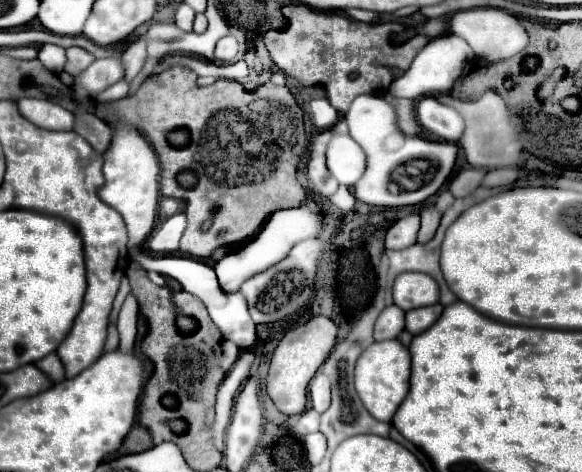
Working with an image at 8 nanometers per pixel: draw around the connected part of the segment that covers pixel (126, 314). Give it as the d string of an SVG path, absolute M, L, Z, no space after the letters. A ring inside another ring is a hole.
M129 294L117 319L119 350L121 350L121 352L131 352L133 346L135 346L135 334L137 334L137 312L139 312L137 300L135 300L133 294Z

